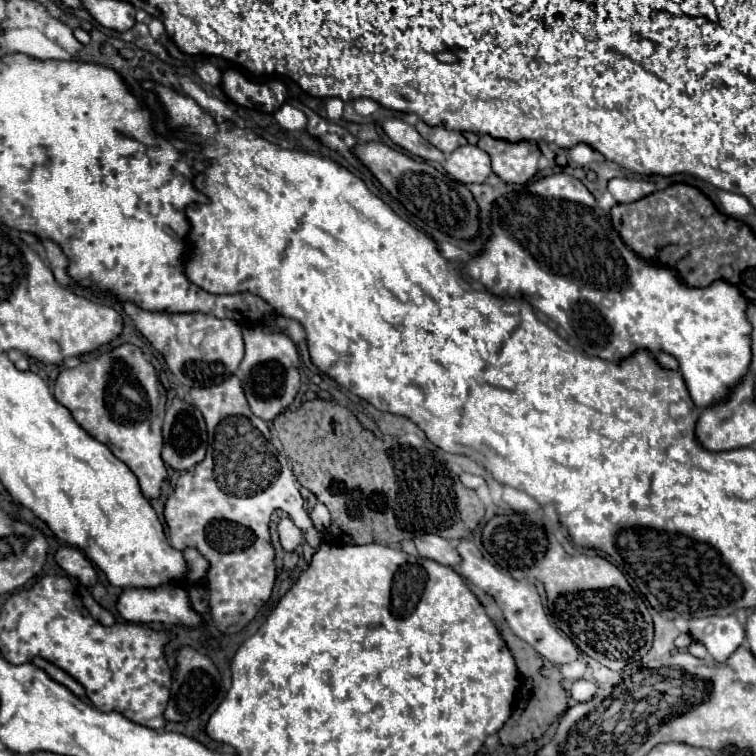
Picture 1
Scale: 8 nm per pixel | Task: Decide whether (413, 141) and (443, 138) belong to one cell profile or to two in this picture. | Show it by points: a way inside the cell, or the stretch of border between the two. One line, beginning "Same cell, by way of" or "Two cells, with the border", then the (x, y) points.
Two cells, with the border (415, 127), (418, 133), (421, 133), (422, 137), (426, 138), (426, 141), (429, 141), (435, 148), (440, 149), (447, 156)

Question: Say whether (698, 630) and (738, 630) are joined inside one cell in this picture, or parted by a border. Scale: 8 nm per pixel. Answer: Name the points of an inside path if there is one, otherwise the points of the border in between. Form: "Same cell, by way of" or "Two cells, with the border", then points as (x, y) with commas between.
Same cell, by way of (710, 641)

